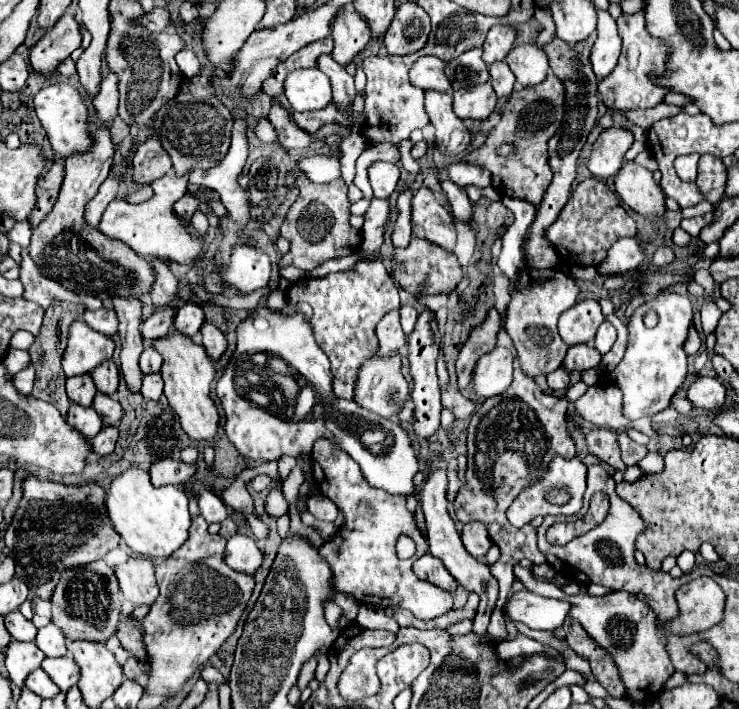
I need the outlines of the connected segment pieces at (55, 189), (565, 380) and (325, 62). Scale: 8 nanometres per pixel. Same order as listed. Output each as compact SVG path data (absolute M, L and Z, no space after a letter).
M56 160L50 170L38 180L38 186L36 186L36 194L38 194L38 202L30 214L32 218L32 224L40 224L48 212L52 210L56 198L58 198L58 192L60 192L60 186L62 186L62 180L64 180L64 166L60 160Z
M560 366L558 370L550 372L548 376L548 386L554 390L554 392L564 392L568 386L570 386L570 378L568 378L568 372Z
M320 56L318 58L318 68L330 78L332 82L332 92L334 92L334 104L338 108L346 108L354 102L356 90L354 90L354 76L350 76L344 66L336 64L332 56Z

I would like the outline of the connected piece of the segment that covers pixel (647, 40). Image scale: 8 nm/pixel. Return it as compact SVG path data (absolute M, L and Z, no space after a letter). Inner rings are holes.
M644 10L636 12L636 14L624 14L622 12L618 16L616 24L618 24L618 32L620 32L624 44L622 44L622 54L620 54L620 60L618 60L618 66L614 68L614 72L598 82L598 92L604 100L604 104L612 110L652 108L652 106L662 104L664 96L670 90L660 90L660 86L656 86L650 80L650 74L664 70L664 50L668 46L660 46L660 42L656 42L652 38L652 34L648 34ZM660 56L662 56L662 66L660 66Z

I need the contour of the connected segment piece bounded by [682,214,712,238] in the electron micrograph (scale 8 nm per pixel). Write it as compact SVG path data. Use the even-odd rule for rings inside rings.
M704 214L704 216L696 216L696 218L684 218L682 220L682 228L692 236L696 238L700 234L700 230L704 226L708 226L712 222L712 214Z

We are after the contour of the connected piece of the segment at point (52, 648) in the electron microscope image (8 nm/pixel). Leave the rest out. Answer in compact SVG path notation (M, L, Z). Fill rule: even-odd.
M48 624L48 626L38 630L36 646L46 656L66 656L66 638L64 638L62 630L54 624Z

